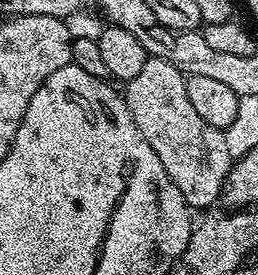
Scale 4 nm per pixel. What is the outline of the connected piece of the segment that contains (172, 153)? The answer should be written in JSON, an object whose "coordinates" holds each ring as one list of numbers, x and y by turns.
{"coordinates":[[150,56,143,70,124,85,123,95,135,126,139,126,139,134,143,134,147,146,155,150,159,162,163,162,163,170,167,170,167,178,175,182,186,204,193,210,209,210,214,207,213,203,221,200,225,179,235,158,227,150,224,131,203,122,195,106,191,106,186,79,185,73,171,66,171,62]]}

